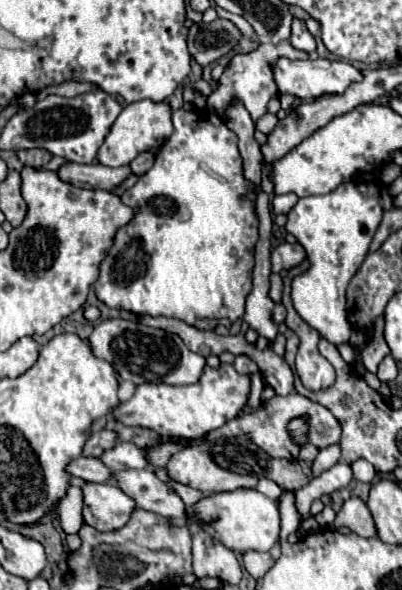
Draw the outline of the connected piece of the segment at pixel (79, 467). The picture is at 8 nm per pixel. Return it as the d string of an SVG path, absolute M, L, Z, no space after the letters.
M79 457L71 461L67 471L73 477L81 477L83 481L93 481L93 483L111 483L111 473L113 473L111 469L107 469L107 465L103 465L103 461L91 457Z

